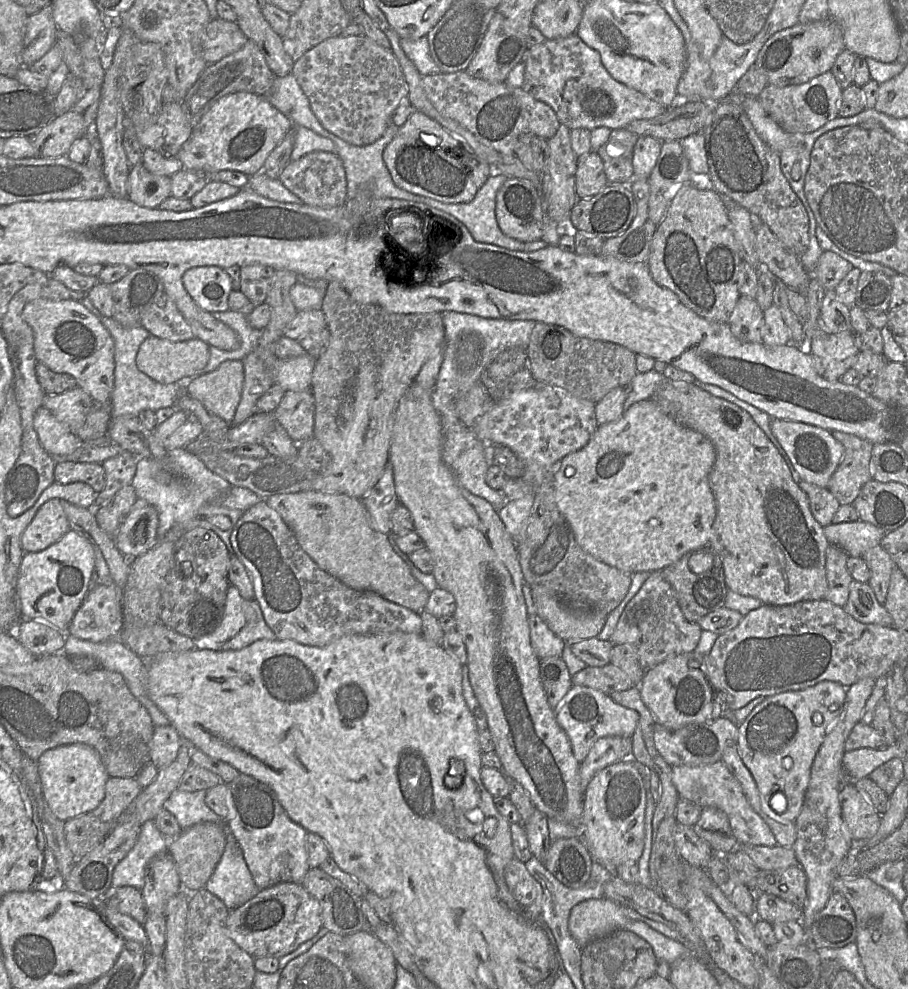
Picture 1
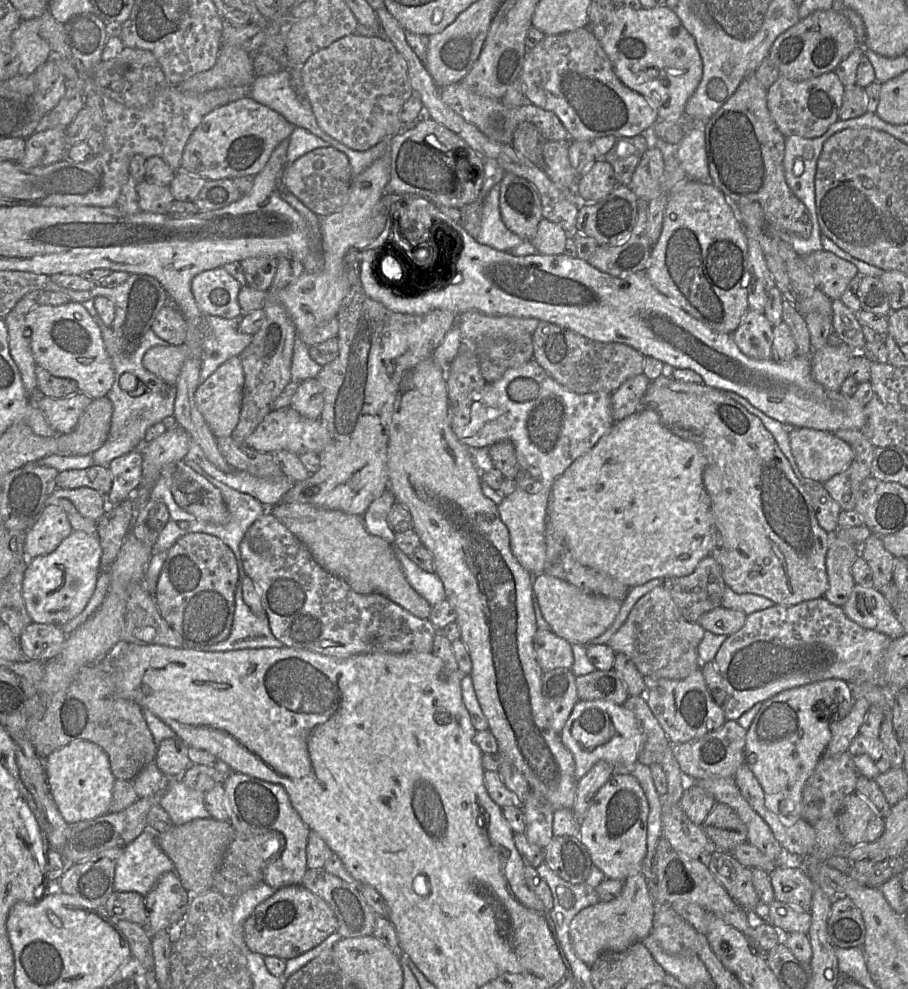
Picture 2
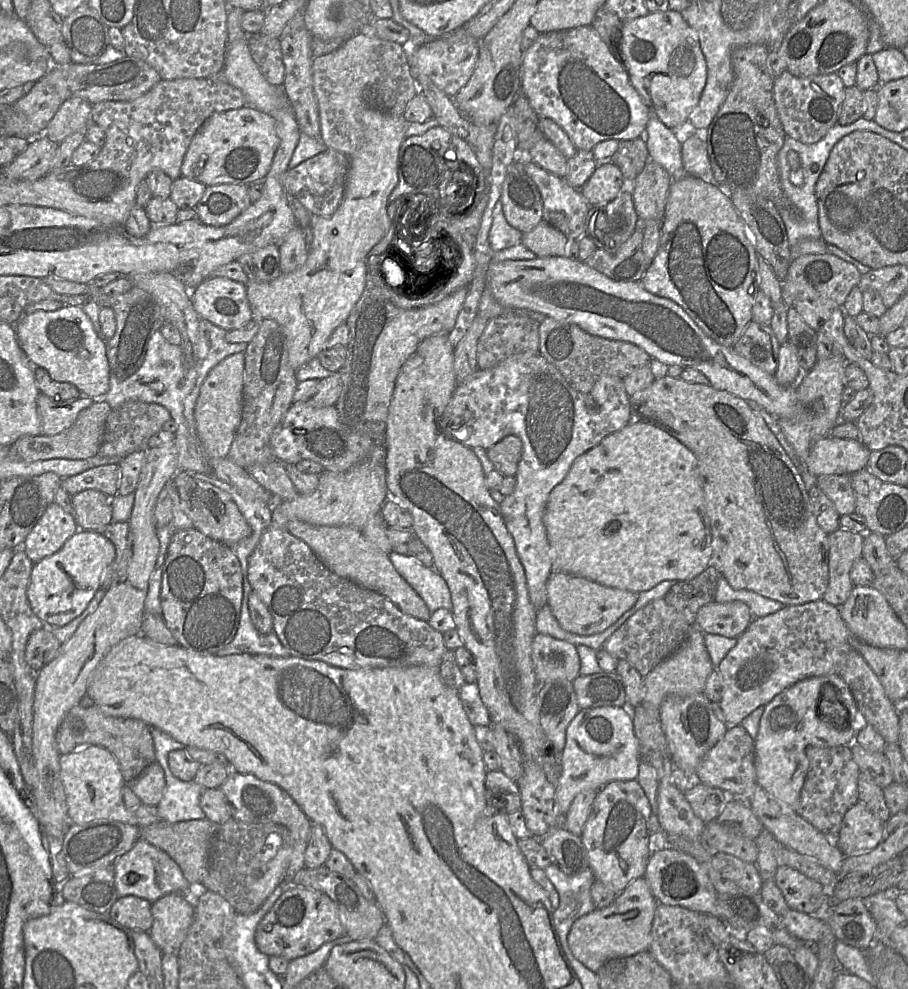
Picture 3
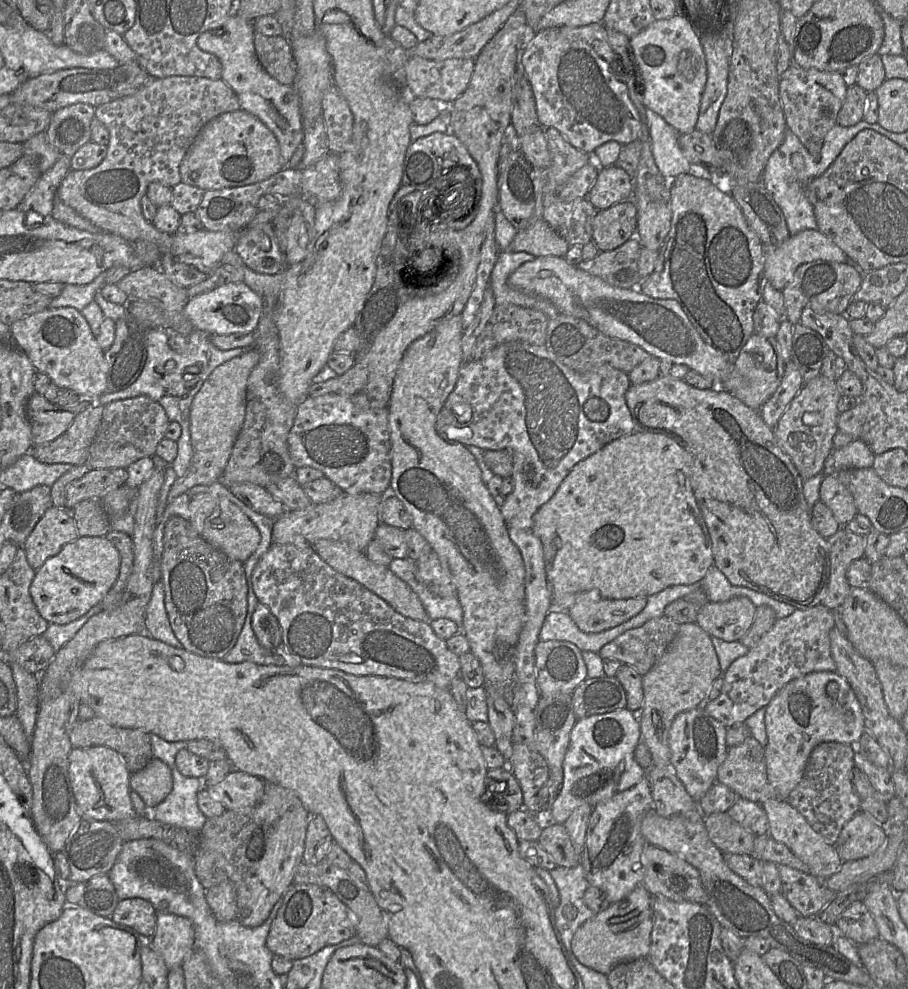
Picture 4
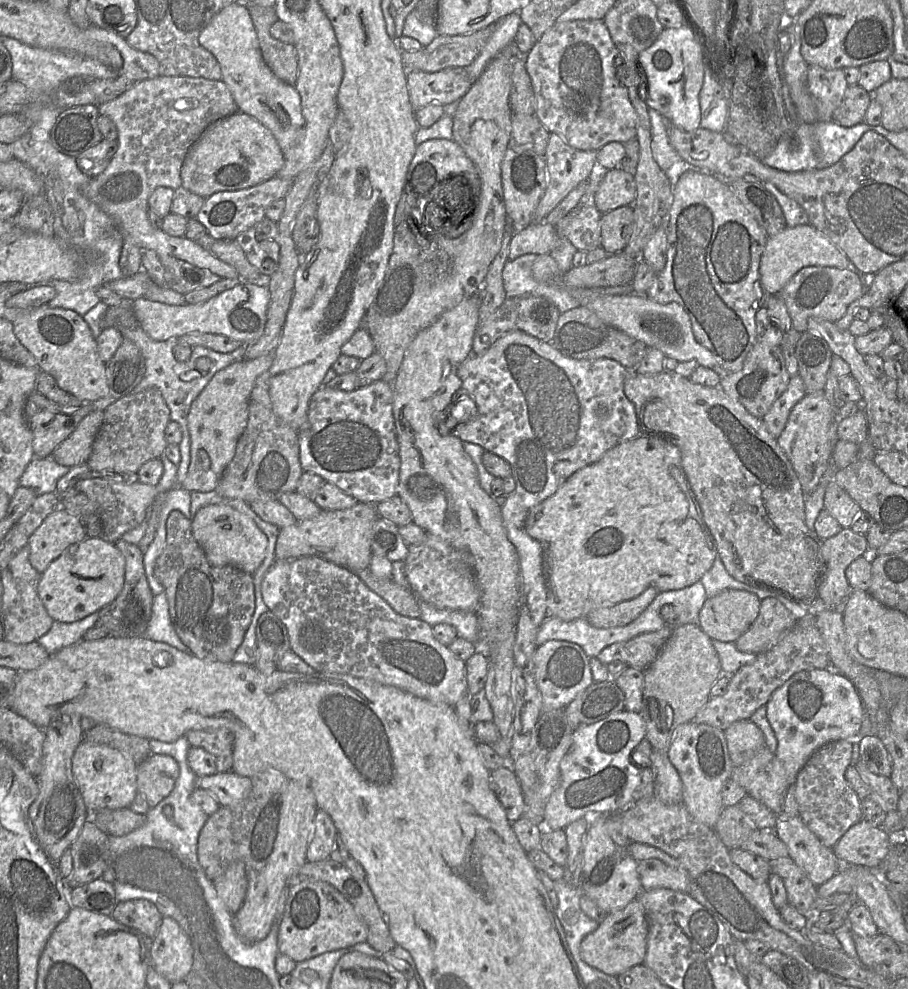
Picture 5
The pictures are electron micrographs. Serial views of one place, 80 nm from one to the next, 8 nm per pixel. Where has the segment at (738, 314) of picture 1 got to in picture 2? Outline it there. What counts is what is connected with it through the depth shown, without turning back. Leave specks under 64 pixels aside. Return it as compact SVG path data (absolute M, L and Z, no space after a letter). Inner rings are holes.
M749 309L731 335L739 350L749 358L772 359L773 325L764 313Z

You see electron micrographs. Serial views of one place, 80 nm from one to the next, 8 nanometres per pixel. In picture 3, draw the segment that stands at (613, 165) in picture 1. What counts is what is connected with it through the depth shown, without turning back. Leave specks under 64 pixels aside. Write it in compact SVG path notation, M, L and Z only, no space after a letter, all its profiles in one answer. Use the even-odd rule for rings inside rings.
M645 136L618 141L618 148L610 158L610 162L619 167L624 179L629 184L634 181L649 161Z

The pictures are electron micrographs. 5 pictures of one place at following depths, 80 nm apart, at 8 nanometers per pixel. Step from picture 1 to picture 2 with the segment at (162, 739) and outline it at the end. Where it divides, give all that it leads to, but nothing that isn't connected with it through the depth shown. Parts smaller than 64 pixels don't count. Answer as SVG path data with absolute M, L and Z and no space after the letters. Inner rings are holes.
M168 738L157 746L155 764L171 778L180 778L192 764L187 754L188 746L179 738Z

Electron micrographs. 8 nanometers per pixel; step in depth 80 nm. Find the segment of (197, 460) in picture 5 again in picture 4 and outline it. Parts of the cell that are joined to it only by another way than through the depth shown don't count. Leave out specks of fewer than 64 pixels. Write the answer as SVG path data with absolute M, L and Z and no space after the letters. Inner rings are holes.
M255 347L217 366L195 395L190 407L192 459L186 473L177 477L169 494L168 504L178 495L198 485L211 485L222 477L236 438L242 428L246 410L248 377L258 364L260 353Z

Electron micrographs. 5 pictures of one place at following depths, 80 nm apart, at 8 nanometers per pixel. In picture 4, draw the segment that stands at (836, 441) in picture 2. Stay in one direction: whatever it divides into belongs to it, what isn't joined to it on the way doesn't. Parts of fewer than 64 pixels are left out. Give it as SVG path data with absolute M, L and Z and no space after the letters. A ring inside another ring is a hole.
M854 439L847 446L831 451L823 473L836 474L846 469L871 468L874 457L875 454L861 439Z

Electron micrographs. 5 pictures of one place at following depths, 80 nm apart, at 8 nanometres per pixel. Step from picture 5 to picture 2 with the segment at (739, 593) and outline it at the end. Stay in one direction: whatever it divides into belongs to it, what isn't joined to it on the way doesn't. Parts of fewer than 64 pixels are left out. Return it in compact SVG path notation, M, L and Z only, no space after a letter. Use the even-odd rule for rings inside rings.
M720 606L703 614L697 622L704 630L716 635L731 635L744 626L746 618L741 610Z

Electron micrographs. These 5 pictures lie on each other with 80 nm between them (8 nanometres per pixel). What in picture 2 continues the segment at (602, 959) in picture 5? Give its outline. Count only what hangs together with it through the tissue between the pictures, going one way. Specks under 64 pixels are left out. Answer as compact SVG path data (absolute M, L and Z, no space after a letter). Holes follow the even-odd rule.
M643 873L627 877L621 893L613 900L599 901L580 910L569 925L575 954L589 967L604 952L621 952L647 938L653 928L654 900Z

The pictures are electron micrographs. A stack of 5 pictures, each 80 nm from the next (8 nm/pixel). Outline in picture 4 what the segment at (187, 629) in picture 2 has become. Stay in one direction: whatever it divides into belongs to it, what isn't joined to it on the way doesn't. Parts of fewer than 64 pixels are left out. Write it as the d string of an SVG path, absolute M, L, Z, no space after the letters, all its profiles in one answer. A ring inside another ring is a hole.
M172 516L167 520L164 530L161 580L170 626L183 648L202 657L223 660L235 645L247 614L248 586L243 563L209 544L189 521L180 516Z

